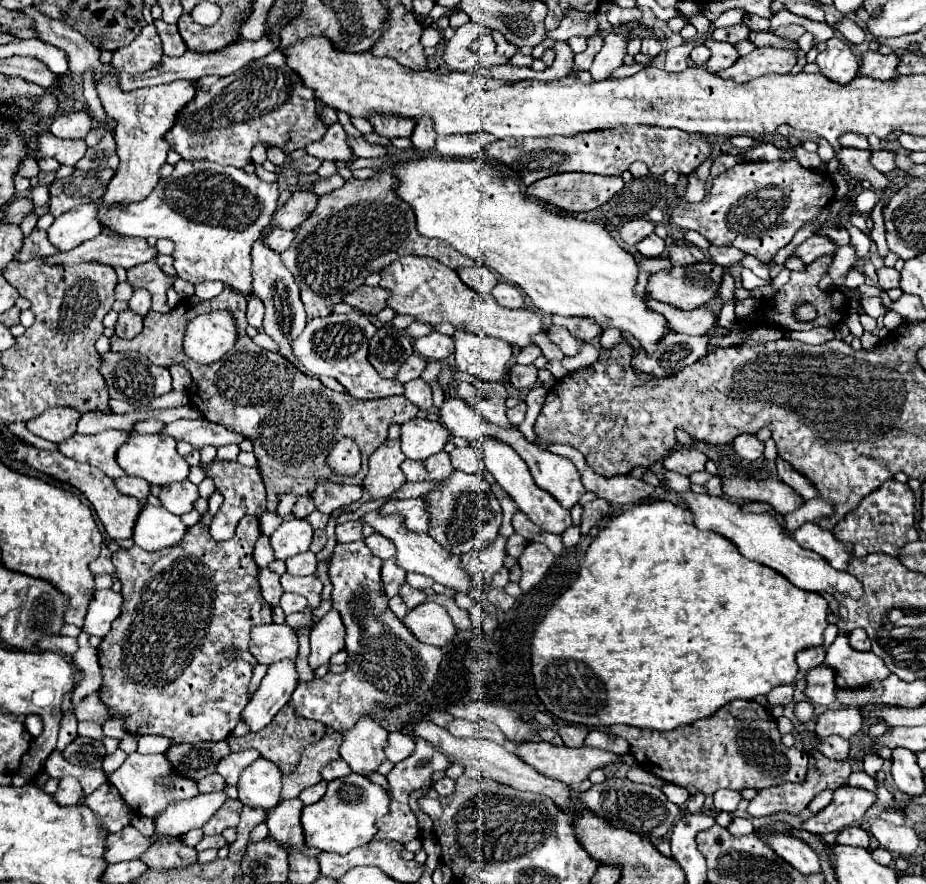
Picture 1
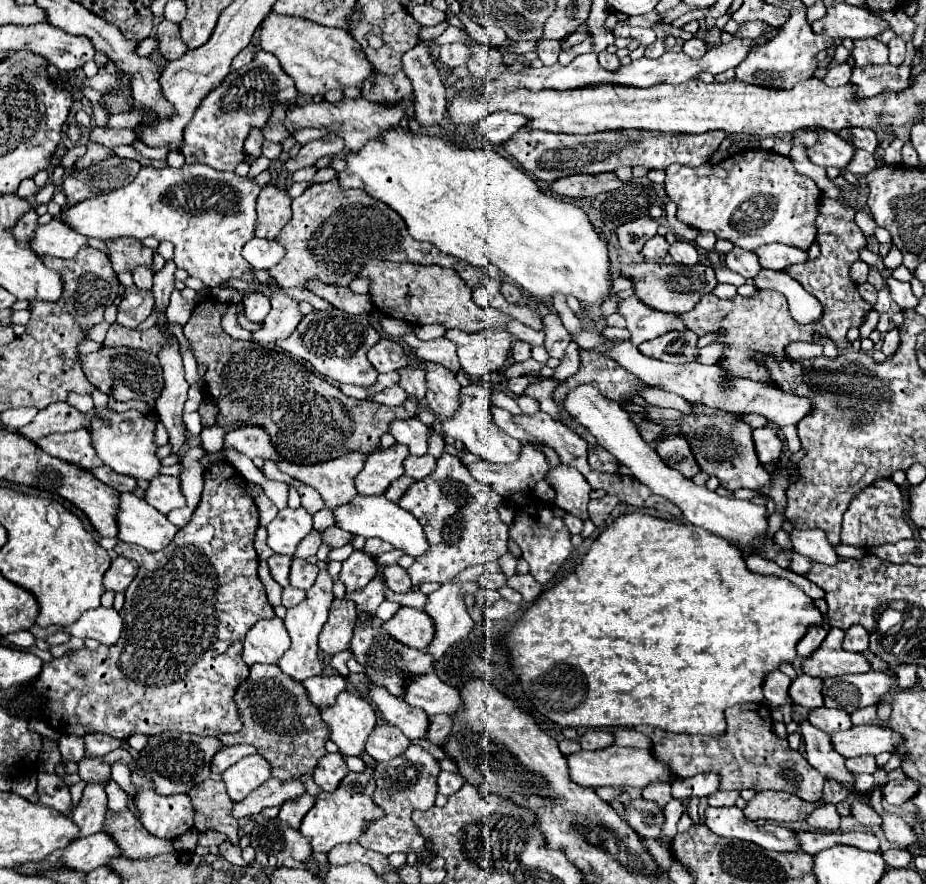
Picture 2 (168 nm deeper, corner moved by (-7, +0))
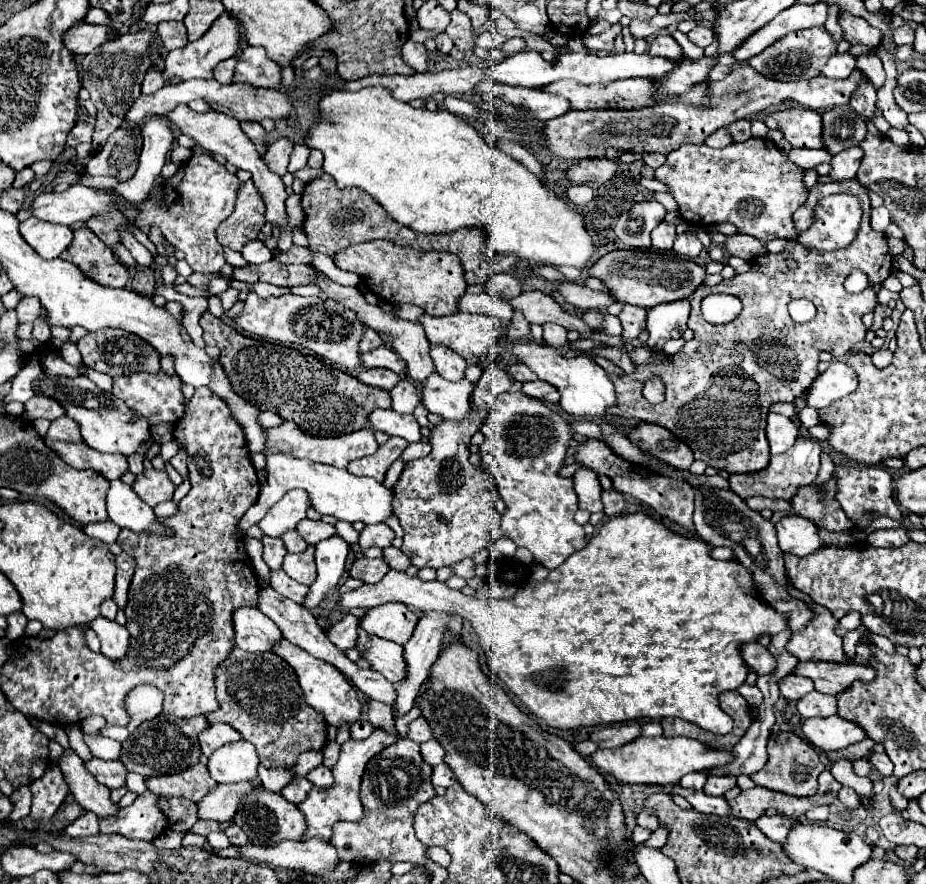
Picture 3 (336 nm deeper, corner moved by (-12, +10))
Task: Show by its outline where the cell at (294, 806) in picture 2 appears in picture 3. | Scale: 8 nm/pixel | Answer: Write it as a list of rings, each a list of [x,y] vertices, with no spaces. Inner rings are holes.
[[[294,777],[280,793],[284,795],[286,801],[298,805],[300,801],[306,799],[306,795],[308,795],[310,789],[312,789],[312,783],[310,783],[306,777]]]

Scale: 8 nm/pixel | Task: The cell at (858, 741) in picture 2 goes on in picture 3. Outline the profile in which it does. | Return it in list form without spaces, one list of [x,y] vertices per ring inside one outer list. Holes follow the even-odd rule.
[[[836,715],[804,719],[802,721],[802,733],[806,735],[806,739],[814,747],[818,747],[822,751],[844,749],[852,743],[858,743],[858,741],[866,739],[864,729],[860,729],[858,725],[854,725],[850,721],[844,721]]]

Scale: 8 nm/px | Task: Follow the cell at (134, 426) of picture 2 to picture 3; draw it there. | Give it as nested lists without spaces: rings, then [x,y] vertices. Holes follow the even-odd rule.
[[[44,375],[38,385],[40,395],[56,399],[60,405],[64,405],[64,411],[70,419],[74,419],[80,425],[80,435],[86,445],[100,453],[120,453],[120,455],[132,455],[140,453],[146,455],[148,447],[152,445],[150,427],[146,419],[138,419],[136,423],[130,423],[132,411],[124,405],[124,401],[116,399],[110,391],[98,389],[88,377],[64,377],[64,375]]]

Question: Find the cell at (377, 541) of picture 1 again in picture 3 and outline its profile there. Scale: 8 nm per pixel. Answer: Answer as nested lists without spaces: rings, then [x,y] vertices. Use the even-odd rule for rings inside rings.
[[[384,523],[384,525],[366,525],[360,531],[360,549],[368,549],[368,547],[388,547],[392,543],[394,531]]]

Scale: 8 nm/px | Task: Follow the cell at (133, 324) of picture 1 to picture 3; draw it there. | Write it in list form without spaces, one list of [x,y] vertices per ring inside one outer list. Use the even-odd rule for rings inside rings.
[[[142,269],[132,277],[132,287],[140,295],[154,295],[156,289],[156,277],[150,269]]]

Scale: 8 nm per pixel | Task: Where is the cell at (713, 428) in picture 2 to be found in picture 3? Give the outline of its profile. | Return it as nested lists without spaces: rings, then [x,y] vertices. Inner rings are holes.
[[[856,179],[816,183],[808,193],[804,209],[794,213],[796,232],[801,233],[813,223],[818,199],[834,193],[852,193],[862,201],[862,231],[854,243],[848,249],[820,253],[790,239],[780,253],[756,257],[748,273],[736,275],[730,281],[720,281],[714,287],[698,287],[690,297],[692,313],[688,319],[694,339],[688,341],[682,351],[670,355],[672,365],[634,363],[634,373],[630,375],[608,373],[616,389],[616,409],[612,409],[612,417],[648,421],[668,429],[692,449],[694,459],[714,469],[754,473],[768,465],[770,447],[764,439],[764,427],[770,407],[778,401],[794,403],[806,393],[808,385],[818,377],[816,359],[820,351],[848,353],[856,341],[864,339],[866,327],[862,315],[876,307],[876,291],[872,285],[882,283],[892,273],[886,235],[870,227],[870,197]],[[788,257],[798,261],[798,269],[792,271],[786,267]],[[852,269],[868,273],[870,285],[862,293],[848,293],[844,289],[844,279]],[[712,293],[736,295],[742,301],[740,315],[724,325],[708,323],[702,317],[700,301]],[[792,299],[812,301],[818,311],[814,321],[792,321],[788,315],[788,303]],[[652,375],[660,375],[666,383],[666,399],[658,405],[650,405],[642,395],[642,387]]]

